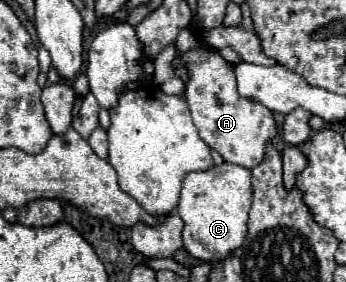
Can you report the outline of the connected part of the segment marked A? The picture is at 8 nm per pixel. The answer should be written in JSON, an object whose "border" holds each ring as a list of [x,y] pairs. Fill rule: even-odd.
{"border":[[[193,49],[183,53],[183,61],[189,71],[189,83],[185,89],[185,99],[189,103],[193,121],[199,129],[201,139],[221,153],[227,163],[253,169],[263,161],[265,143],[277,135],[273,113],[261,103],[251,103],[243,99],[235,87],[235,75],[231,75],[231,63],[227,63],[219,53],[207,49]]]}

